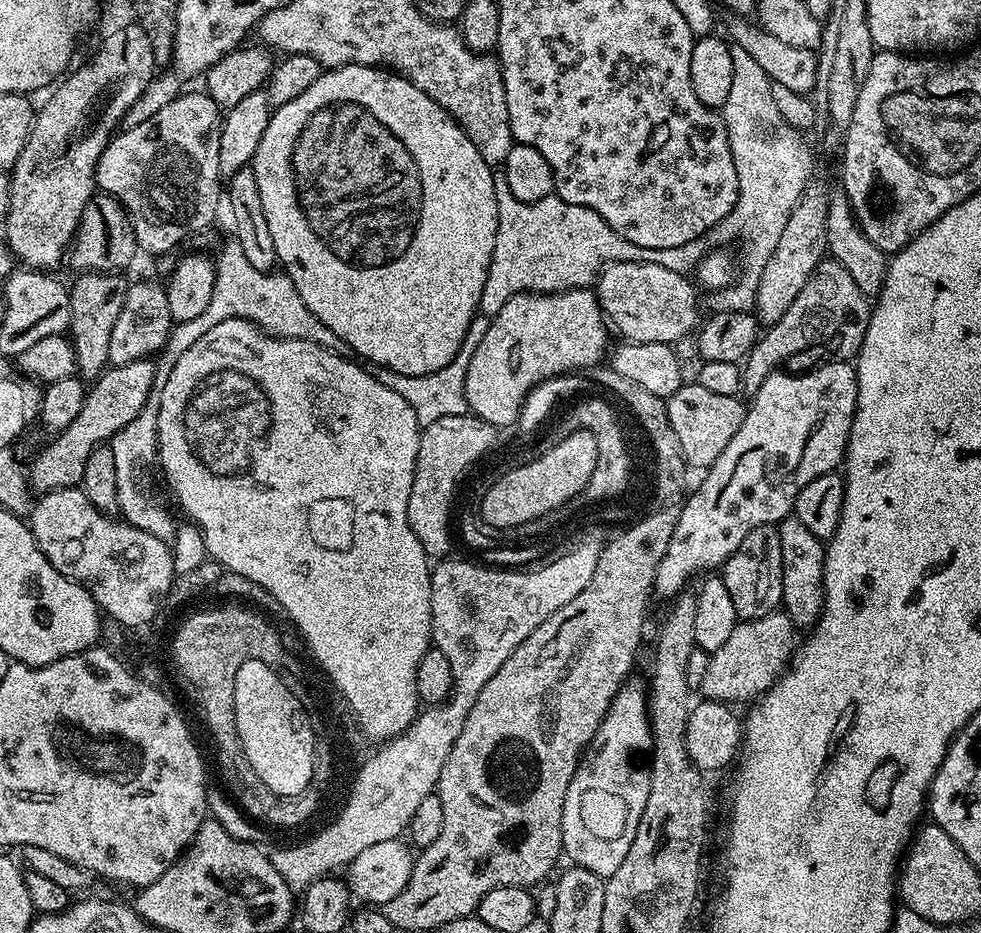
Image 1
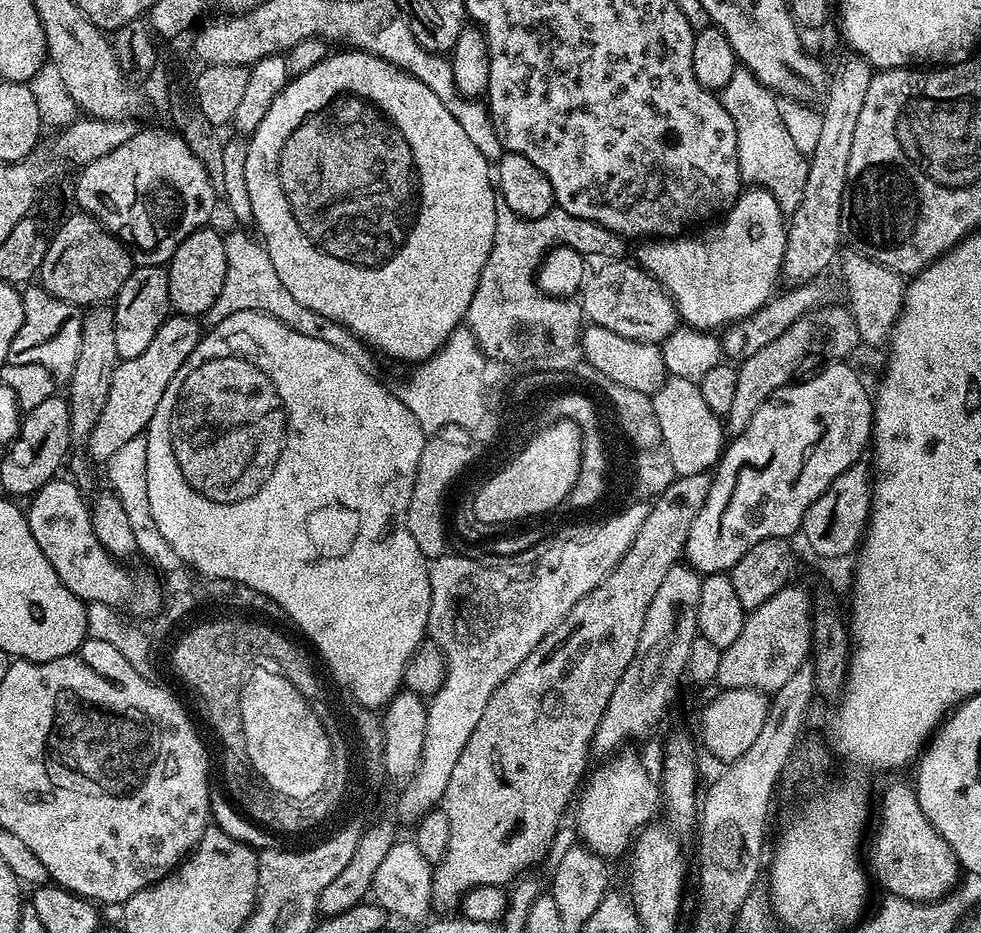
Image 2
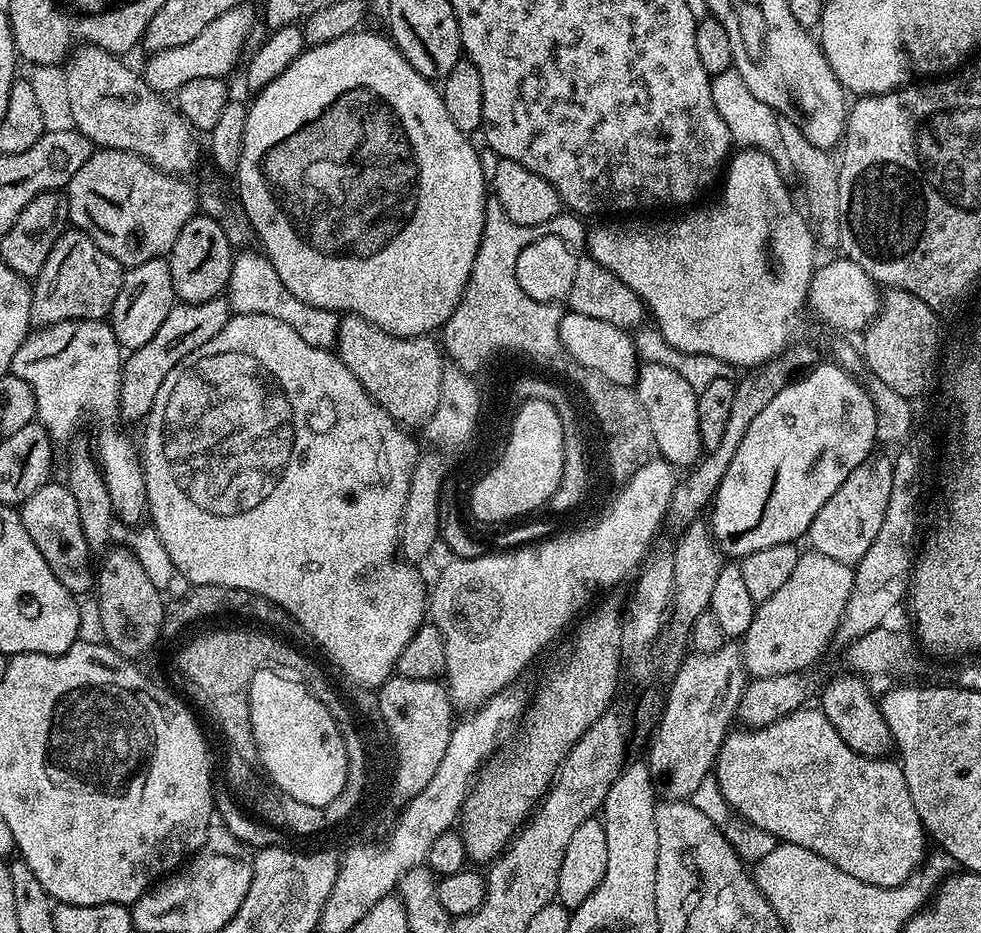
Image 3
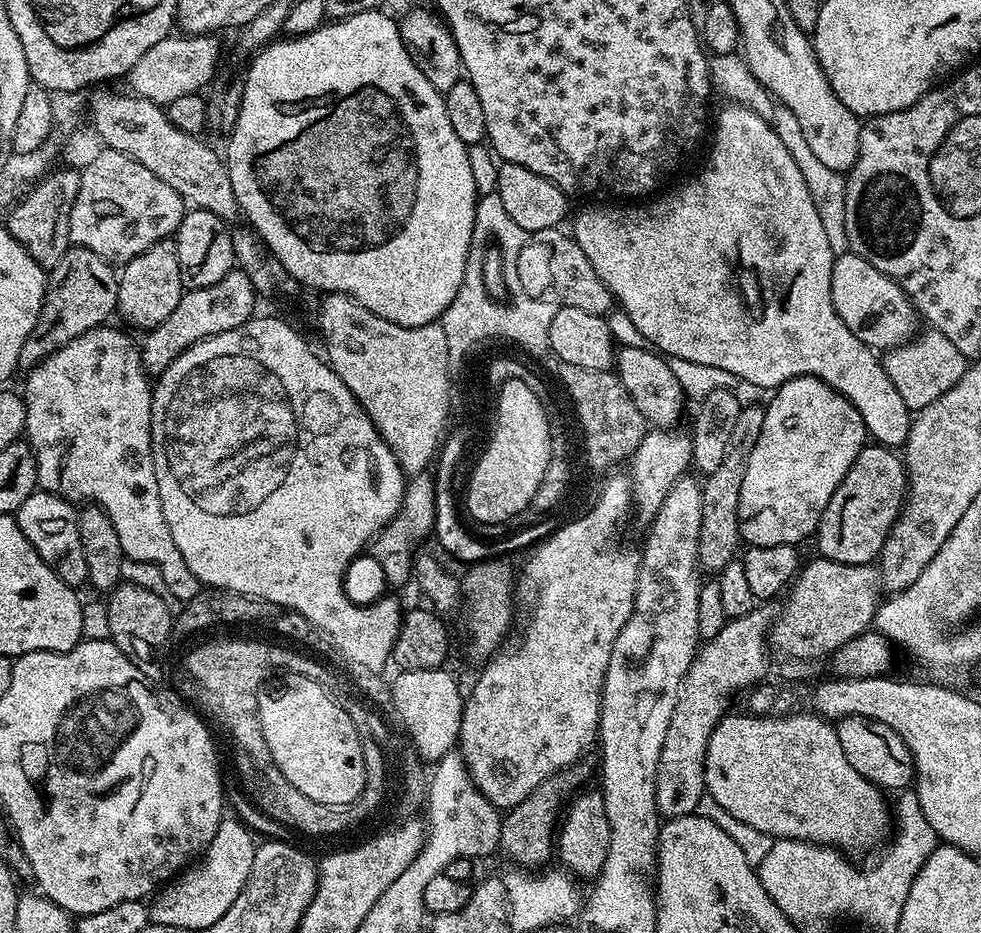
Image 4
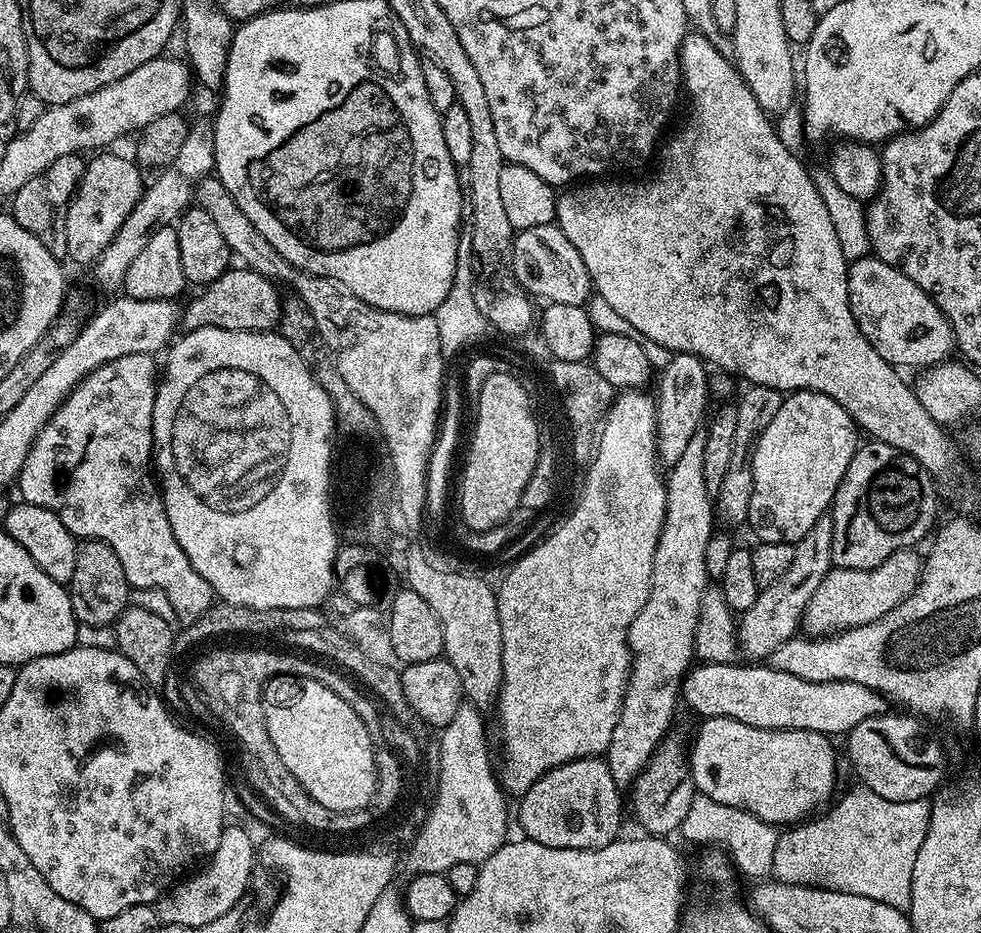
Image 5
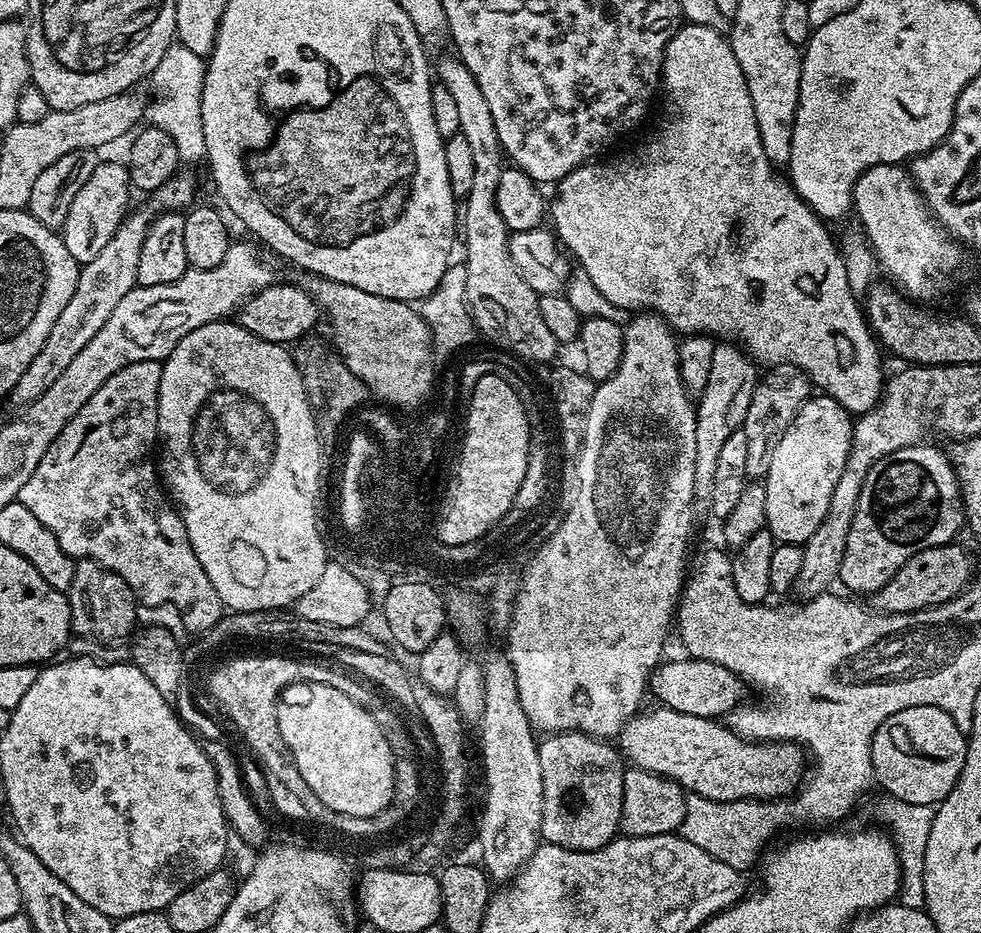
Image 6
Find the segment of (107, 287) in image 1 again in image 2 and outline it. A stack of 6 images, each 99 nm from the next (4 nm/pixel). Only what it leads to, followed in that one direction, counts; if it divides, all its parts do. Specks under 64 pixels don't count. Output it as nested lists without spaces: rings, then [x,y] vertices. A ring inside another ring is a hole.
[[[92,306],[87,309],[82,322],[82,346],[78,350],[78,362],[74,362],[74,370],[66,384],[73,441],[84,442],[92,435],[94,426],[102,415],[102,406],[106,406],[106,398],[110,395],[110,382],[121,361],[118,346],[114,343],[115,321],[111,307]]]

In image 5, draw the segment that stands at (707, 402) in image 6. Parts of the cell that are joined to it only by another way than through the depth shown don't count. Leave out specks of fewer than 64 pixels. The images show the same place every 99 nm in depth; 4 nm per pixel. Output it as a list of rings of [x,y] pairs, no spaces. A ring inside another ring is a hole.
[[[704,432],[690,438],[682,458],[666,472],[666,518],[658,546],[654,550],[654,574],[650,578],[650,598],[638,610],[628,627],[628,651],[632,654],[632,669],[624,701],[610,737],[606,759],[610,774],[619,786],[631,785],[646,766],[656,748],[669,735],[676,703],[682,700],[682,685],[696,656],[696,627],[700,607],[710,588],[706,574],[706,542],[714,534],[714,496],[706,490],[702,475],[702,450],[706,448]]]

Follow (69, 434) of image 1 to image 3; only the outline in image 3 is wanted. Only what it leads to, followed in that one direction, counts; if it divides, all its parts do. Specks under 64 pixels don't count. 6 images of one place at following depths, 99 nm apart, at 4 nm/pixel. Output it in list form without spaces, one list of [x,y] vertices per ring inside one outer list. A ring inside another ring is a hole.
[[[224,298],[197,304],[177,303],[170,314],[166,314],[166,322],[158,326],[154,338],[150,338],[146,346],[127,353],[120,383],[119,419],[143,421],[154,406],[154,398],[158,398],[158,390],[162,390],[162,382],[166,382],[166,374],[170,374],[170,370],[174,370],[174,366],[178,366],[191,352],[198,350],[198,346],[206,346],[206,342],[226,326],[228,319],[230,309]]]

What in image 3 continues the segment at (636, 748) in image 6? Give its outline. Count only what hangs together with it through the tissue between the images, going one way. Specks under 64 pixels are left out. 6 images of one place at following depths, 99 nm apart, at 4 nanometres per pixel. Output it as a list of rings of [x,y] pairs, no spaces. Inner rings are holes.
[[[805,706],[794,710],[790,714],[786,714],[786,718],[782,718],[765,728],[740,730],[744,732],[736,731],[729,731],[728,737],[722,742],[720,753],[716,756],[714,775],[720,787],[722,798],[726,798],[729,808],[741,821],[766,829],[777,841],[802,846],[806,850],[826,858],[834,866],[838,866],[838,870],[850,874],[850,878],[858,878],[862,882],[874,886],[893,888],[902,882],[906,882],[906,878],[910,878],[910,874],[914,874],[920,869],[920,865],[923,864],[925,855],[929,851],[930,840],[925,833],[924,823],[918,818],[918,810],[914,810],[914,798],[910,798],[904,769],[895,759],[863,756],[862,753],[856,753],[842,740],[838,731],[834,730],[834,726],[826,718],[826,714],[816,706]]]

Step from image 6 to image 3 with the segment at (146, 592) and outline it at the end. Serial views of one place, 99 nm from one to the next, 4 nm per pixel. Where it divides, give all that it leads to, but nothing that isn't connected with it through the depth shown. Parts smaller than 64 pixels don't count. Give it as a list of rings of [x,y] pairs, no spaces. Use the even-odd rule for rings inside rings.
[[[66,320],[29,331],[22,346],[18,346],[18,354],[14,354],[10,372],[30,386],[36,403],[36,420],[44,425],[53,441],[71,441],[77,435],[76,427],[83,422],[84,415],[108,424],[94,436],[94,451],[110,490],[115,515],[136,526],[143,521],[140,519],[145,519],[148,511],[144,465],[137,445],[135,448],[131,438],[112,425],[117,423],[120,415],[122,369],[122,349],[114,338],[111,323]]]

